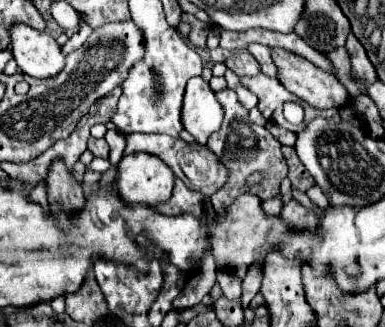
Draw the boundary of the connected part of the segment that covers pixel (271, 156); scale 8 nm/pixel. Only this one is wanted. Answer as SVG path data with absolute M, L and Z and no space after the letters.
M225 89L221 93L215 93L217 95L217 101L221 103L225 115L223 115L223 123L221 123L221 129L217 133L213 133L213 137L209 137L207 141L207 147L217 155L217 159L227 167L229 171L229 177L227 177L227 183L215 193L211 195L211 201L213 201L213 207L217 213L223 213L225 215L225 209L239 197L239 195L245 192L254 193L254 186L247 187L245 184L245 177L257 169L269 169L271 167L271 195L275 197L279 193L279 185L281 181L287 177L287 163L281 155L281 143L265 129L265 127L259 127L255 123L249 121L247 117L247 109L239 103L237 95L233 89Z

